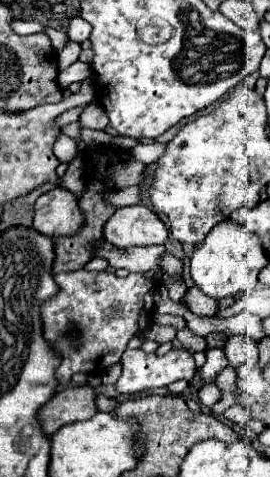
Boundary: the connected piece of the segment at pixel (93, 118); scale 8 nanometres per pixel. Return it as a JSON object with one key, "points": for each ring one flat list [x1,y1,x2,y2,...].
{"points":[[90,103,79,117,83,127,104,131,109,124,105,109,99,103]]}

